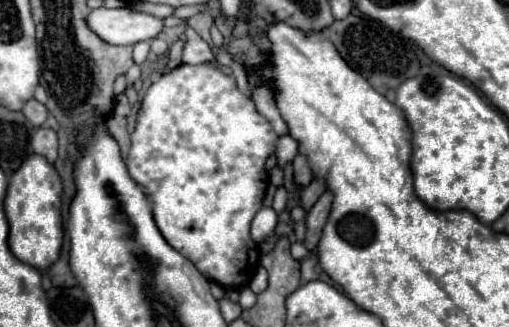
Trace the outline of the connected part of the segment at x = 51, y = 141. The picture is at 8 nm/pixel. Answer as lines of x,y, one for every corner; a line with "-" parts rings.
38,127
32,135
32,151
36,155
46,157
48,163
54,163
58,157
58,137
56,131
46,129
46,127

